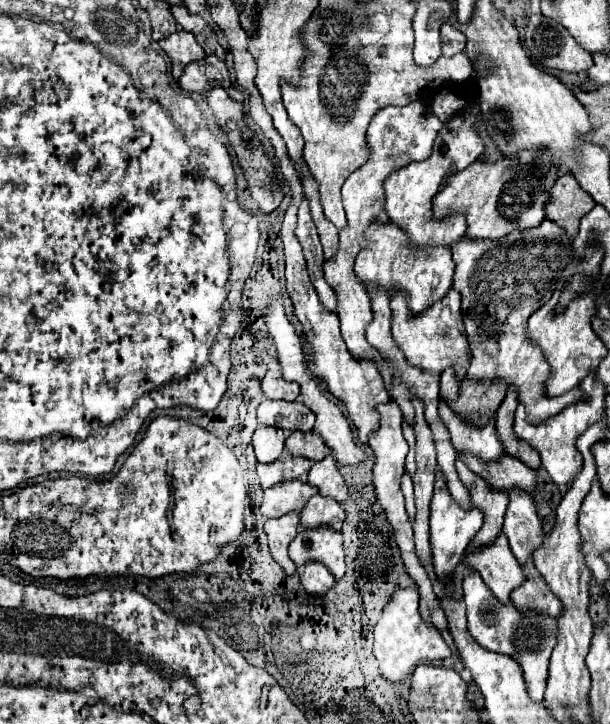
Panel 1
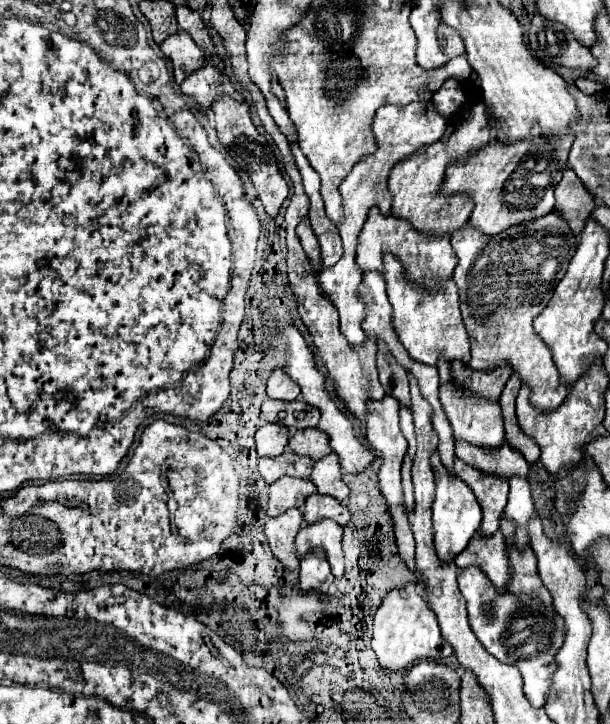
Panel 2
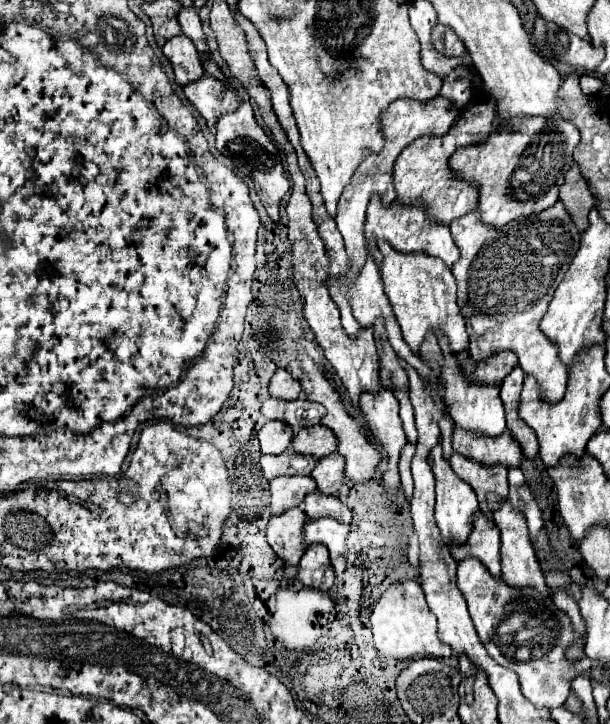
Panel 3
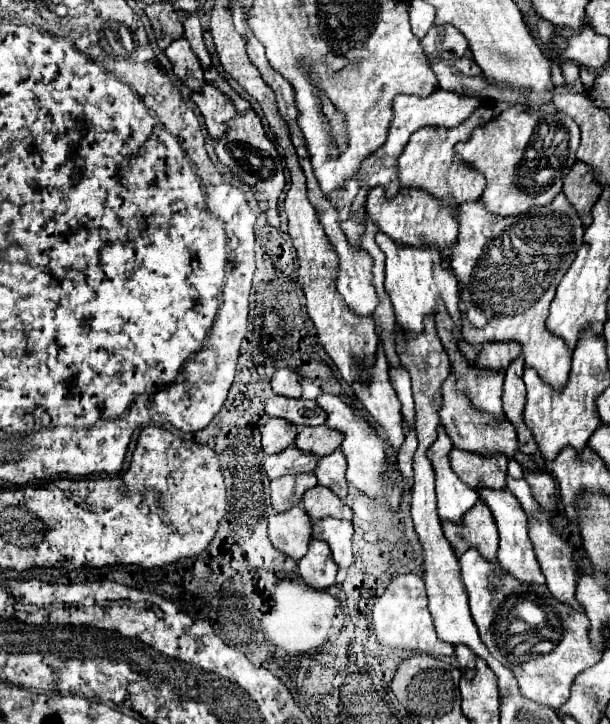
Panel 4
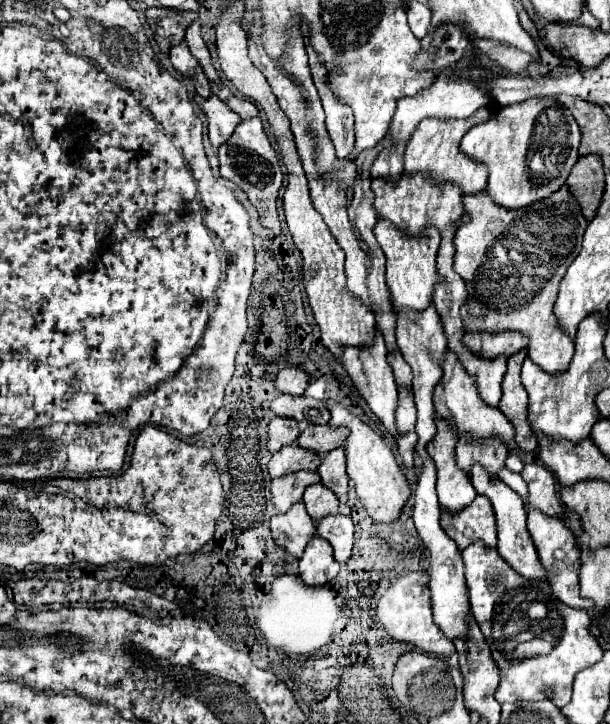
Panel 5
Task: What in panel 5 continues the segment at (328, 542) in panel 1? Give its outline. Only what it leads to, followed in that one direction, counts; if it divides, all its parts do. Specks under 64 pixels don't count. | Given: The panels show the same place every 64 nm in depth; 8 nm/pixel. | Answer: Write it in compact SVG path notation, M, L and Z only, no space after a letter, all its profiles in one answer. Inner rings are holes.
M342 514L324 516L318 522L318 536L330 542L330 546L334 548L334 556L340 564L348 562L354 542L354 524L350 516L342 516Z

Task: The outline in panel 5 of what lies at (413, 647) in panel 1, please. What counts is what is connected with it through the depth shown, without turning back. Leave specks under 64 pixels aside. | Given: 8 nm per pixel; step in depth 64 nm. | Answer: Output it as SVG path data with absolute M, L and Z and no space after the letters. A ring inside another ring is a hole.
M410 572L406 576L400 576L388 588L388 592L382 596L382 600L376 608L376 618L392 638L396 638L400 642L410 642L428 654L450 656L456 650L454 650L452 640L448 640L440 632L440 628L436 626L436 622L432 618L432 602L430 602L428 582L430 582L428 572Z

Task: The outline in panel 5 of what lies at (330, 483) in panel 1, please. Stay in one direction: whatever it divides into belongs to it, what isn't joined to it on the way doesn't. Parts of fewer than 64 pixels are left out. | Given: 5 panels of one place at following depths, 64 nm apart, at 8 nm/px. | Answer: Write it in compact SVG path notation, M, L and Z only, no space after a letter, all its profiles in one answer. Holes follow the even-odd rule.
M336 448L322 456L322 464L318 468L322 476L322 484L330 488L338 498L348 494L348 474L346 474L346 456L344 448Z

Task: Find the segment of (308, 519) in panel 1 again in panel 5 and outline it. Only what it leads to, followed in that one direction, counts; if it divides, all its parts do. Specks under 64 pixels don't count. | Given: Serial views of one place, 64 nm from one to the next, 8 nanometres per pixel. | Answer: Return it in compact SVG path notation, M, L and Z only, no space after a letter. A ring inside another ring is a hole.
M312 484L306 488L304 492L304 504L306 504L306 510L308 514L314 518L314 520L320 520L328 514L336 514L338 512L338 498L336 494L330 492L330 488L326 488L324 484Z

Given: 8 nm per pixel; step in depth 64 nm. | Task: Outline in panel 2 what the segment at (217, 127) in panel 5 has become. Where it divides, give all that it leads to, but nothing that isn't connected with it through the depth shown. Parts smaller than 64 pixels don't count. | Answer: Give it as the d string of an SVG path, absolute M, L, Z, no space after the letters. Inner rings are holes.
M204 64L200 72L194 72L188 80L184 80L184 84L180 84L180 90L196 100L202 112L210 112L212 104L224 94L238 102L244 100L244 96L230 84L228 76L220 74L212 64Z

